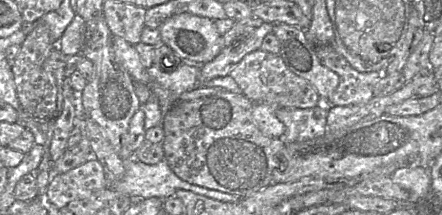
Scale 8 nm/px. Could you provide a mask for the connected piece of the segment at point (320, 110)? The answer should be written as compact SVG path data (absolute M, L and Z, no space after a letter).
M325 104L309 109L277 107L275 113L285 126L282 139L286 143L316 139L327 132L328 106Z

